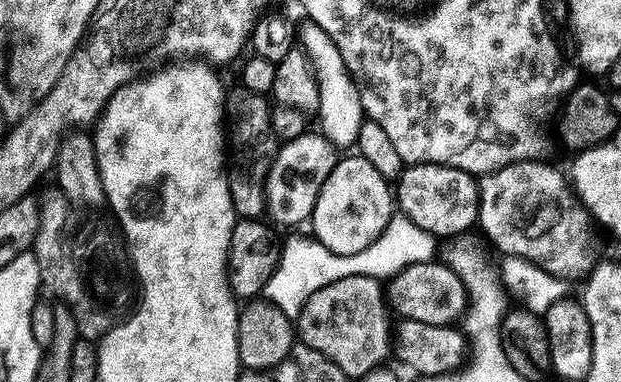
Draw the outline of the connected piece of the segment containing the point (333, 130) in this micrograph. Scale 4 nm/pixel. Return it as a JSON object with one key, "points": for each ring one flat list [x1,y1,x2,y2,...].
{"points":[[307,21,304,24,303,28,301,26,298,28,297,35,303,49,311,56,312,66,319,82,318,130,330,143,334,143,336,148,343,149,347,146,350,148,357,141,357,133,365,118,359,100,359,88,347,71,347,62,341,57,337,45,333,45,329,33,325,33,325,29,321,29,316,23]]}

